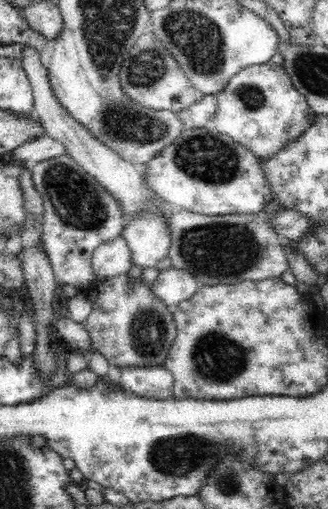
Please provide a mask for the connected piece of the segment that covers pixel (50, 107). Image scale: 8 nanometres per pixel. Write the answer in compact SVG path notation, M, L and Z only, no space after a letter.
M25 44L20 53L22 56L22 67L30 80L34 94L35 116L41 121L45 134L65 144L65 154L71 155L79 163L79 166L85 169L88 175L93 175L109 193L113 194L113 197L117 198L117 201L121 202L121 207L125 210L125 225L134 217L134 214L141 210L149 209L149 200L147 199L147 192L145 192L141 168L132 162L127 162L117 151L113 151L111 147L99 141L93 135L93 131L89 130L89 127L81 125L62 106L60 100L57 99L57 95L55 95L55 91L51 89L48 69L43 65L39 50Z

